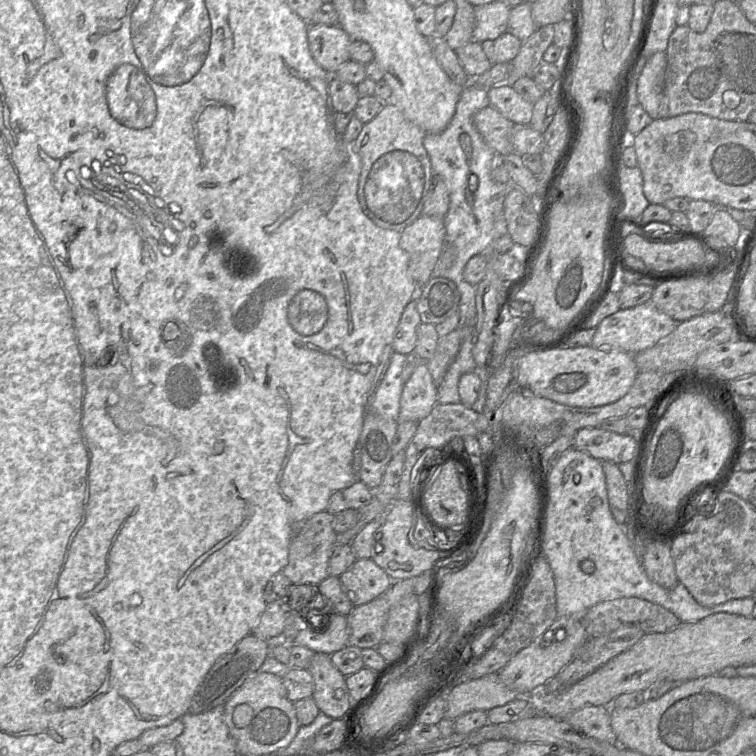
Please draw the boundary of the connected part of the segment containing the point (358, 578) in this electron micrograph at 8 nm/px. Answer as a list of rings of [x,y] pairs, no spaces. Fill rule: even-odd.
[[[371,558],[356,559],[339,579],[354,606],[376,599],[388,590],[393,581]]]

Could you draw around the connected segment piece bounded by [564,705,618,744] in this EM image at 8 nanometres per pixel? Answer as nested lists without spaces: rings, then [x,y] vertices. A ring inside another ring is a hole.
[[[586,706],[571,713],[564,720],[589,737],[609,744],[618,744],[611,727],[610,706]]]

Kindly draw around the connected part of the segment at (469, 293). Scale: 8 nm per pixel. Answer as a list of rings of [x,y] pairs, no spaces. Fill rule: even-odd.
[[[469,88],[463,89],[447,128],[439,134],[426,134],[423,146],[428,153],[433,174],[441,176],[449,189],[449,209],[443,218],[443,223],[446,231],[445,243],[455,249],[456,259],[444,272],[443,277],[452,280],[460,292],[459,325],[474,328],[476,286],[464,279],[464,267],[474,255],[490,250],[494,241],[494,222],[498,215],[503,215],[503,201],[513,185],[495,182],[491,177],[491,170],[497,163],[497,153],[486,144],[471,122],[471,114],[467,114],[472,95],[473,93],[469,93]]]

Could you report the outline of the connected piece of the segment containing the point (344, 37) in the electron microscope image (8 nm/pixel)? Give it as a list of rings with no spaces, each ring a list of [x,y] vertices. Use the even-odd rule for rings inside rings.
[[[309,24],[308,45],[315,61],[331,76],[349,60],[351,37],[339,25]]]

